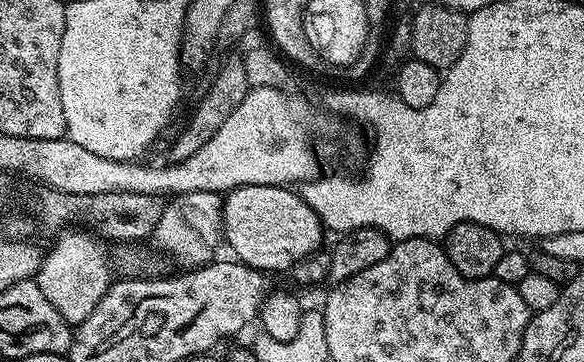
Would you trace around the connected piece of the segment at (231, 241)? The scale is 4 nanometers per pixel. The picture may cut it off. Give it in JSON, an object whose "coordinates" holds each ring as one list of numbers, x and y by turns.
{"coordinates":[[240,185,223,198,223,241,233,248,232,256,243,264,273,275,276,269,292,270,299,259,322,248,321,220,301,198,300,192,283,185]]}

